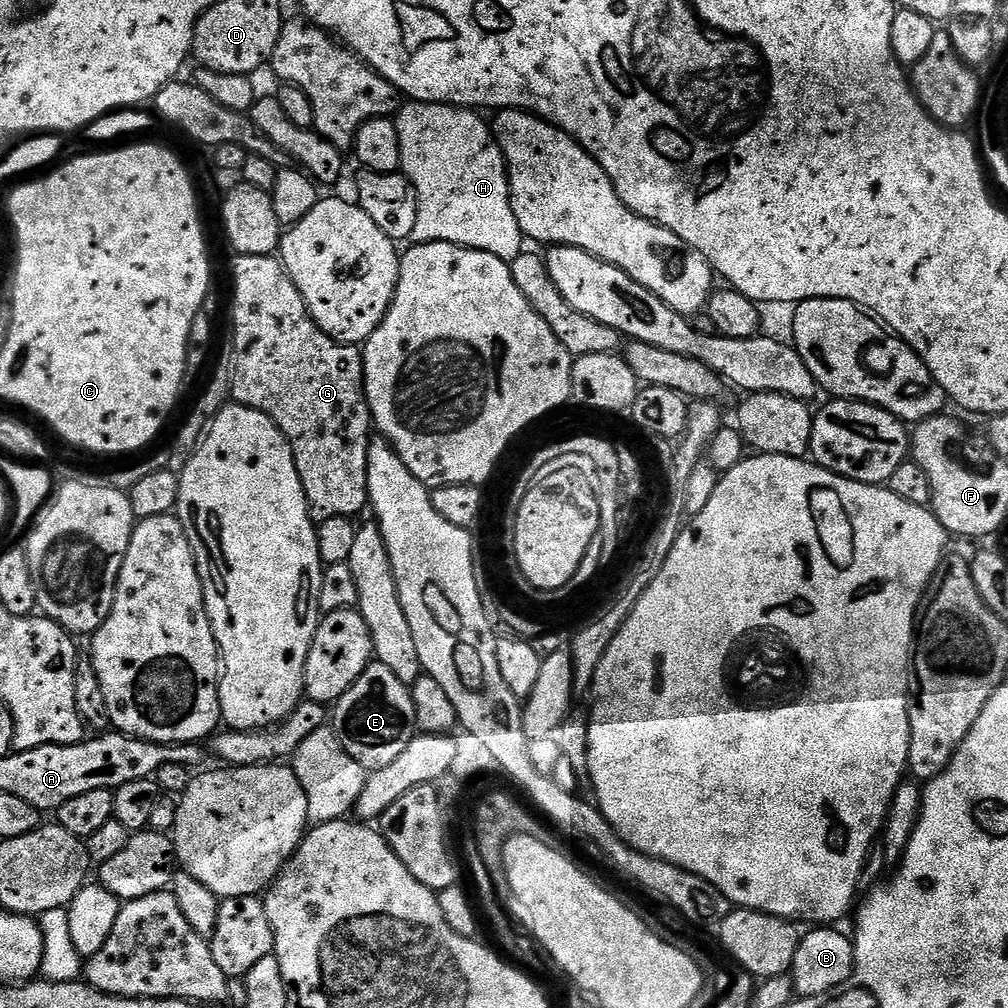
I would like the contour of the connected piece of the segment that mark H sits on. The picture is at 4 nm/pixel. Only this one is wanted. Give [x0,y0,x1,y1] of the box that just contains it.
[395,102,526,262]

